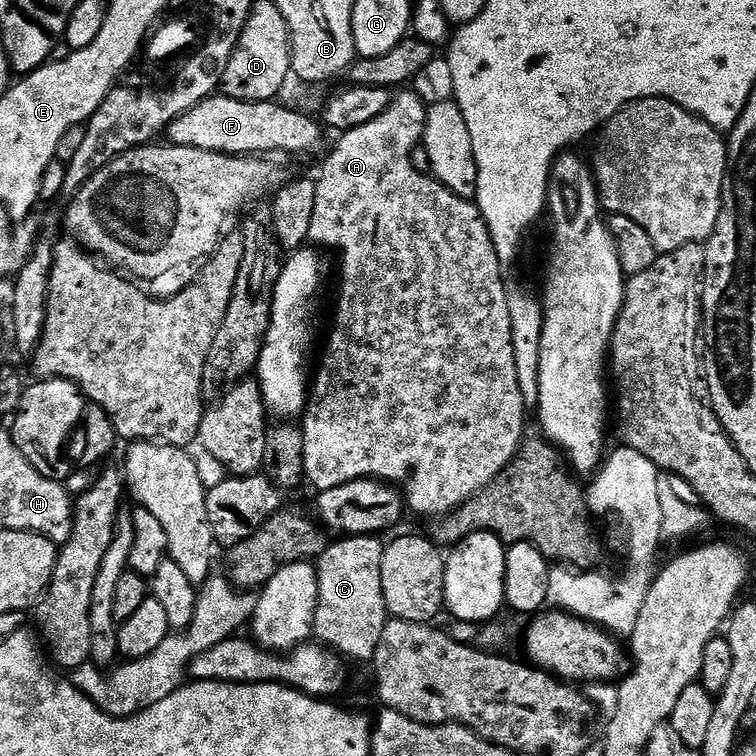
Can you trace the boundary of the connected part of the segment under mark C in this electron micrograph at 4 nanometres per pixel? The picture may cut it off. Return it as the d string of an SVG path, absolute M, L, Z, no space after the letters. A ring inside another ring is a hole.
M350 536L337 540L340 540L337 544L336 541L329 543L315 565L318 602L314 636L321 645L341 657L370 662L376 657L382 630L390 619L380 573L384 544L376 536Z

